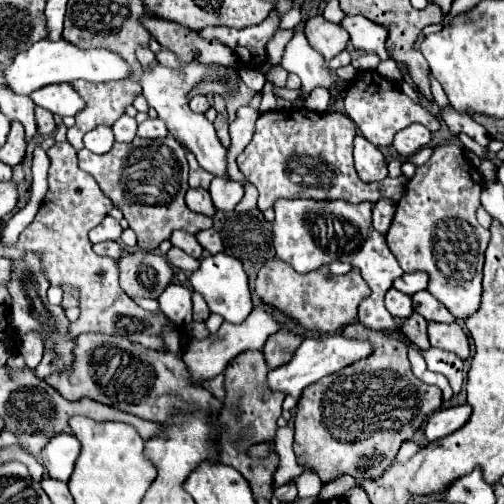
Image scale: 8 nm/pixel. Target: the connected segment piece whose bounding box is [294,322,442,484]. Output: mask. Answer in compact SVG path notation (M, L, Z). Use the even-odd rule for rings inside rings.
M352 322L342 332L346 338L368 338L376 346L372 358L360 360L336 374L308 386L296 406L296 440L294 452L298 462L316 472L322 484L334 482L338 476L350 474L358 484L370 478L378 478L394 462L400 446L410 440L426 422L426 418L442 406L442 392L438 386L428 386L418 380L406 356L406 346L384 330L366 328L360 322ZM362 372L378 374L384 386L358 386ZM384 374L390 374L386 386Z

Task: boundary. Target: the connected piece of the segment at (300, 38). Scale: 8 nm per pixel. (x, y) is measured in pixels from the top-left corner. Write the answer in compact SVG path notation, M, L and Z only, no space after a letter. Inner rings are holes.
M296 32L292 36L292 40L286 46L284 56L280 60L280 66L286 72L294 72L294 74L298 74L302 78L302 88L306 90L306 98L318 86L322 86L326 90L338 88L340 94L344 94L346 88L348 88L348 82L338 78L328 68L326 58L308 44L308 40L306 40L306 36L302 32Z

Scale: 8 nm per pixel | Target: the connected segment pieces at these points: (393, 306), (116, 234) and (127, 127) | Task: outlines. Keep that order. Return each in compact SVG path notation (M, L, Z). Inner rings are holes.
M396 288L388 290L388 294L386 294L386 308L388 308L388 312L394 318L400 318L400 320L406 320L414 312L412 298L408 294L398 292Z
M106 216L96 228L92 228L90 230L90 234L88 234L88 238L90 238L90 242L92 244L96 244L96 242L103 241L116 241L120 238L120 234L122 234L122 226L120 226L120 222L116 222L114 218L110 218L110 216Z
M124 114L124 116L112 126L114 136L116 136L116 142L132 142L134 136L136 136L136 126L138 126L136 120Z

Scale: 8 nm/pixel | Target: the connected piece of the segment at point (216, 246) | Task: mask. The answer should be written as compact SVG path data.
M208 228L208 230L202 230L200 234L196 234L196 238L202 242L202 248L208 250L210 254L218 254L224 250L224 244L222 244L222 238L220 234L214 230L214 228Z

